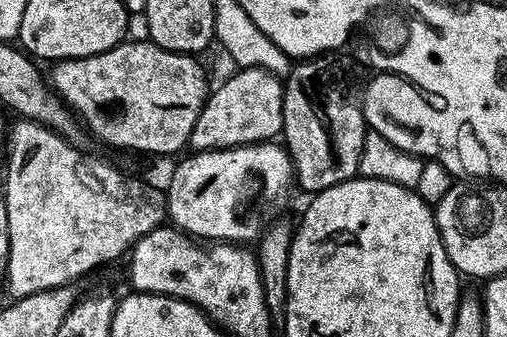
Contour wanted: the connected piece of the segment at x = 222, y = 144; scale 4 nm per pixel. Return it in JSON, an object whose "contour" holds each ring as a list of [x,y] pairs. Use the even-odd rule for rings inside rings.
{"contour":[[[265,69],[236,70],[208,100],[192,131],[190,146],[197,151],[228,149],[276,138],[282,129],[283,83]],[[276,135],[276,136],[275,136]]]}

